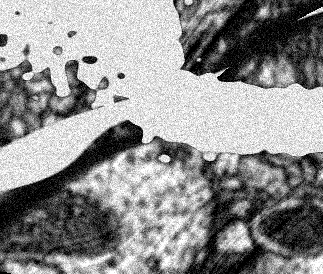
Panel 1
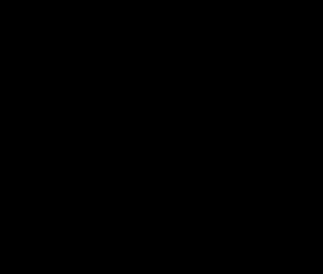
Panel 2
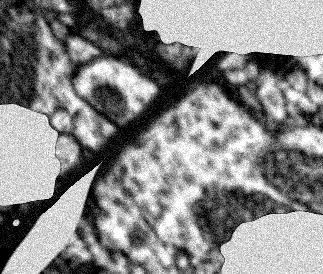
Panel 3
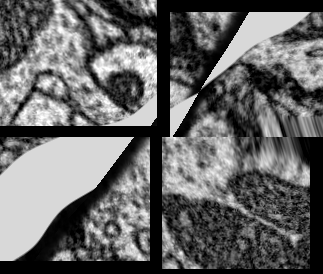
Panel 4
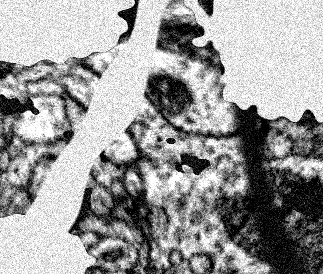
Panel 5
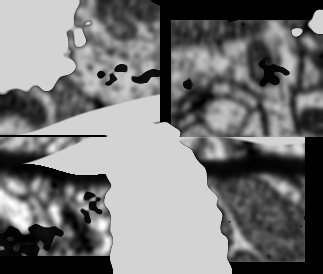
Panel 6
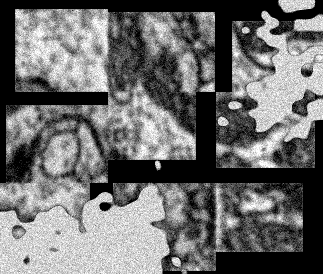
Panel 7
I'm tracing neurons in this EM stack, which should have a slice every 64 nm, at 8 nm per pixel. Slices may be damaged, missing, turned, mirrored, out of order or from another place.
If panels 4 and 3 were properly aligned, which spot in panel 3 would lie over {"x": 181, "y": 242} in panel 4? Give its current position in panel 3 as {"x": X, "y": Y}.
{"x": 214, "y": 241}

